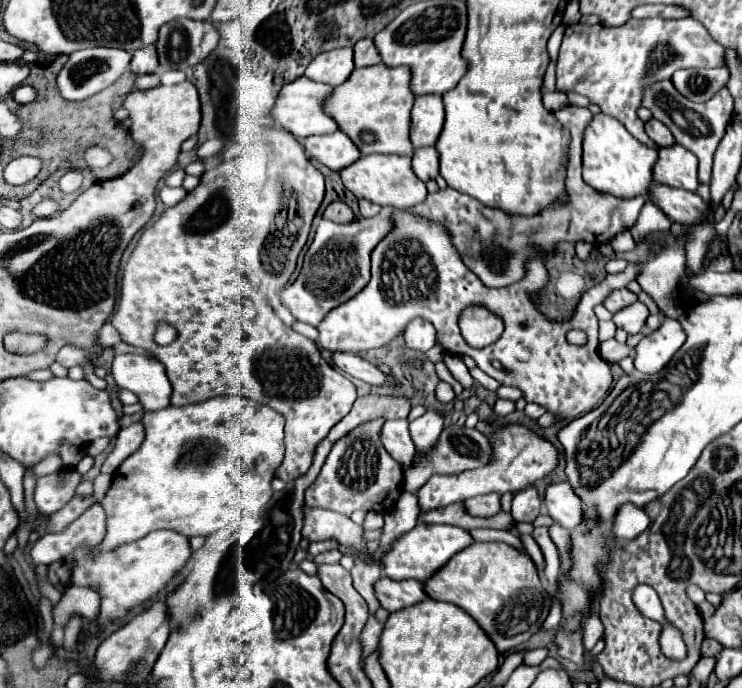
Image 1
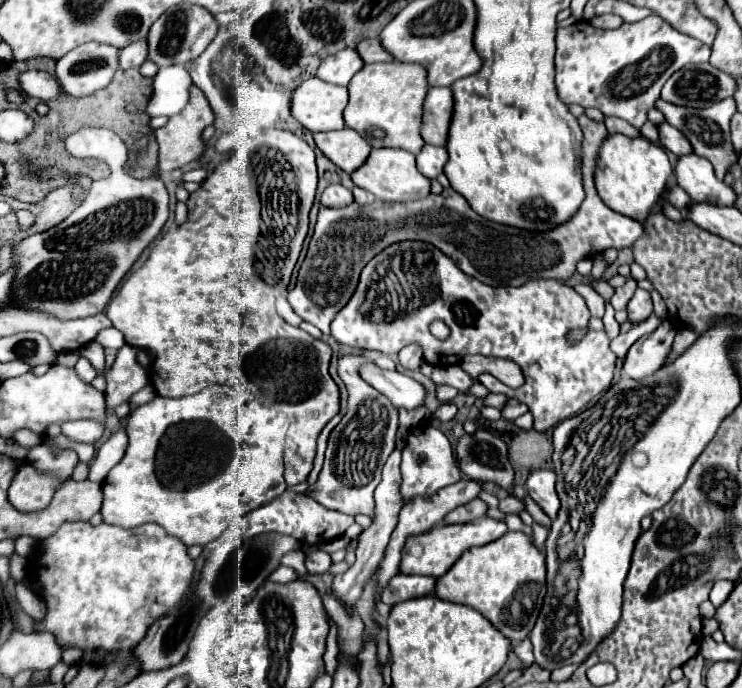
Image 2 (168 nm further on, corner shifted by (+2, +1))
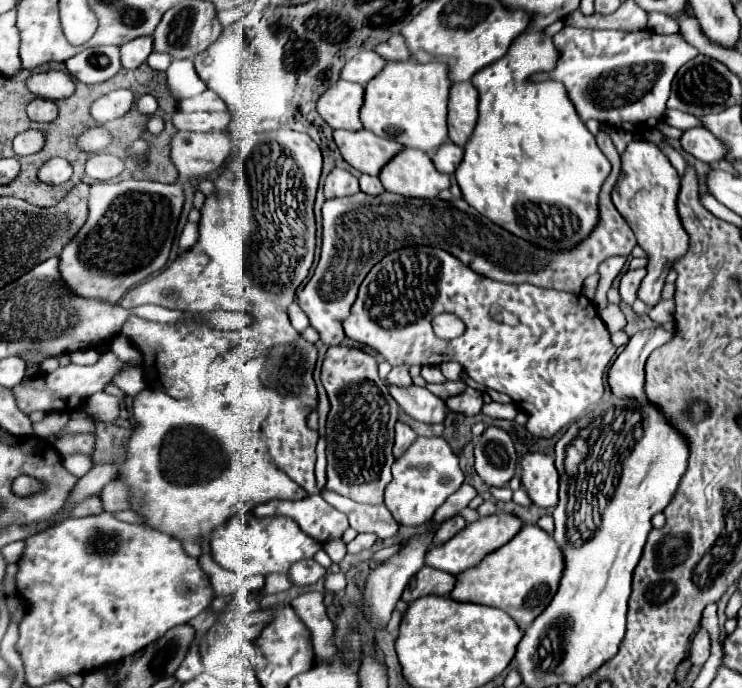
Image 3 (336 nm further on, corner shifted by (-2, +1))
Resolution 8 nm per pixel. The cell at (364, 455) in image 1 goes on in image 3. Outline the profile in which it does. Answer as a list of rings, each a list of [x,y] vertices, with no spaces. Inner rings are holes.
[[[332,346],[326,352],[322,364],[322,384],[330,398],[330,414],[326,422],[326,456],[328,456],[328,470],[326,470],[326,488],[342,494],[354,502],[362,504],[382,504],[384,490],[392,480],[392,446],[394,446],[394,426],[398,420],[398,404],[388,394],[384,380],[378,376],[378,360],[358,348],[352,346]]]

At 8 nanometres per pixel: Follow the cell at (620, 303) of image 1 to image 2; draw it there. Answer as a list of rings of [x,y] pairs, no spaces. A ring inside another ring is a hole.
[[[630,276],[620,288],[614,290],[614,294],[612,294],[612,298],[610,298],[614,310],[624,310],[626,304],[630,302],[630,298],[634,296],[634,290],[636,290],[636,280]]]

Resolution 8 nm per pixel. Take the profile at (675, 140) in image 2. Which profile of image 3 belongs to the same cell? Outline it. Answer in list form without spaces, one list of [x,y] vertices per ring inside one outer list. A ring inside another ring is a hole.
[[[706,128],[684,130],[684,134],[680,136],[680,144],[688,154],[706,164],[720,162],[724,158],[724,146]]]

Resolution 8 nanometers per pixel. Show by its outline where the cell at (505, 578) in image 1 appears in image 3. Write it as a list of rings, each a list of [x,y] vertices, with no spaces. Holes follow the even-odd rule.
[[[526,524],[508,544],[484,556],[480,564],[456,574],[456,586],[450,592],[450,598],[458,602],[478,602],[484,606],[502,608],[514,618],[520,630],[526,630],[550,604],[552,596],[556,594],[562,570],[564,560],[552,536],[542,532],[538,526]]]

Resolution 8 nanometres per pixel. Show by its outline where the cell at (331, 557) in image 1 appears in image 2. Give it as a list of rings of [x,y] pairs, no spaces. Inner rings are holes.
[[[308,550],[304,564],[306,564],[308,574],[318,576],[318,574],[328,572],[328,568],[330,568],[332,562],[330,562],[330,556],[326,552],[322,552],[322,550]]]

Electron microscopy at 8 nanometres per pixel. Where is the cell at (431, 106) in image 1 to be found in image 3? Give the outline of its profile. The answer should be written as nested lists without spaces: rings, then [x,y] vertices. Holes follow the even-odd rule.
[[[472,82],[452,84],[448,94],[448,138],[464,146],[478,118],[478,92]]]

